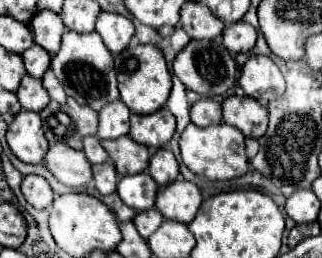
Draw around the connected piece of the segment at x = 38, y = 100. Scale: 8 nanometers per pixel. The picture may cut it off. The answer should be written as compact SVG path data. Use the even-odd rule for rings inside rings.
M23 76L21 86L17 90L17 98L19 98L23 110L31 110L31 112L41 112L43 106L47 106L47 102L49 102L49 94L43 88L41 80L37 80L33 76Z

